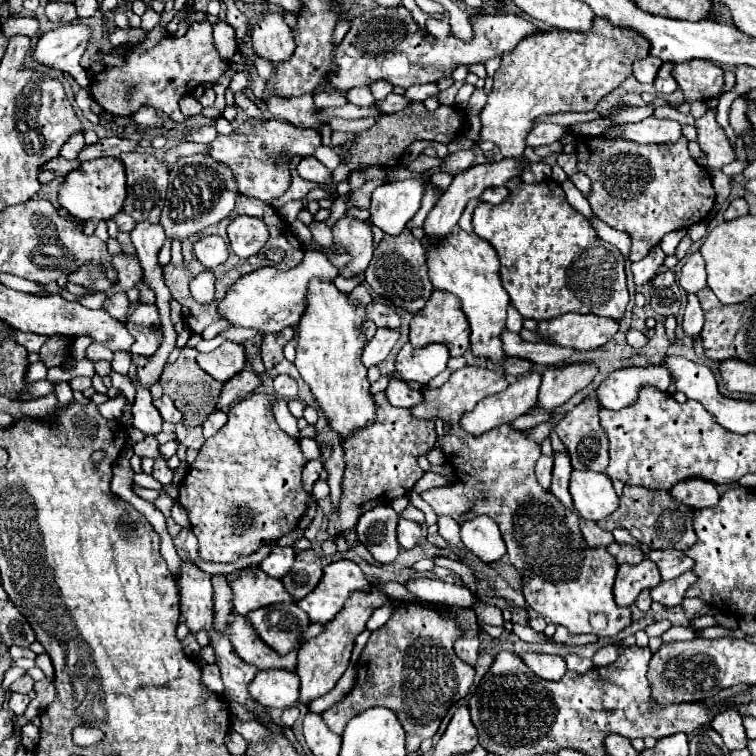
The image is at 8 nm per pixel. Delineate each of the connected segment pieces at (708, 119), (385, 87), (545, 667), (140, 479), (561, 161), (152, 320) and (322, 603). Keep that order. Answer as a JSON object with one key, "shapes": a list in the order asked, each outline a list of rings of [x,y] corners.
{"shapes":[[[[708,109],[704,117],[696,119],[698,145],[708,155],[708,165],[716,171],[734,161],[734,149],[728,135],[716,121],[716,109]]],[[[376,81],[374,85],[370,85],[370,89],[372,89],[372,95],[376,97],[376,101],[380,101],[380,99],[386,99],[394,91],[394,85],[386,83],[386,81]]],[[[526,653],[522,655],[522,661],[546,681],[560,681],[566,675],[566,661],[558,655],[546,655],[546,653]]],[[[136,473],[136,475],[134,475],[134,481],[136,481],[136,485],[146,487],[146,489],[154,489],[154,491],[158,491],[158,493],[164,489],[164,485],[156,483],[154,477],[152,477],[152,475],[146,475],[146,473]]],[[[560,153],[558,155],[558,165],[566,171],[566,175],[574,175],[578,171],[578,155],[576,153]]],[[[140,305],[128,319],[128,331],[134,337],[134,345],[130,347],[132,355],[154,355],[158,345],[162,343],[160,319],[156,305]]],[[[338,559],[324,567],[318,587],[308,597],[300,599],[298,607],[308,613],[312,623],[328,623],[344,609],[346,599],[354,591],[368,593],[368,589],[372,589],[372,585],[362,569],[350,559]]]]}

